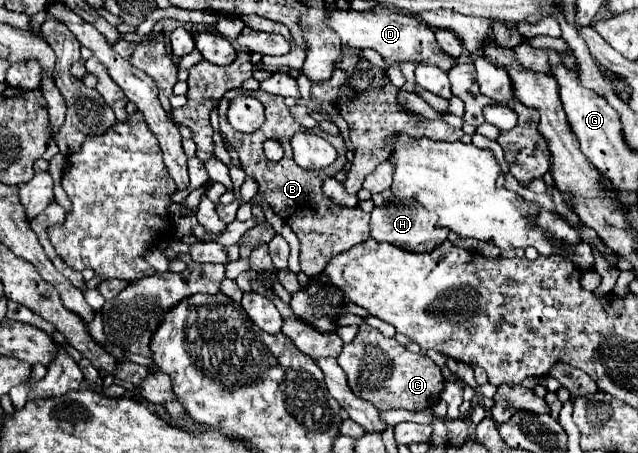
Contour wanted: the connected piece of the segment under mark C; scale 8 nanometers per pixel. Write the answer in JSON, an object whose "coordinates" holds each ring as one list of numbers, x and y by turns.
{"coordinates":[[367,323,359,325,357,337,343,347,337,361,347,373,351,391,373,403,379,411,429,409,435,405,435,401,439,401,445,387,445,377,441,375,441,369,427,355,407,351,395,339,385,339,377,329]]}

